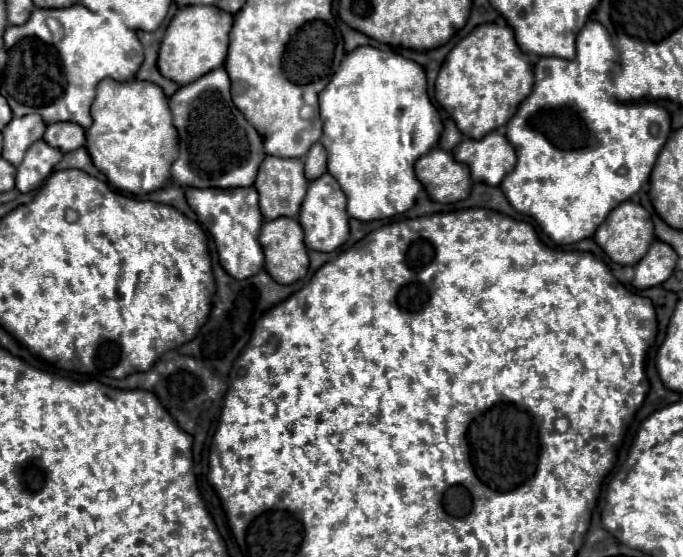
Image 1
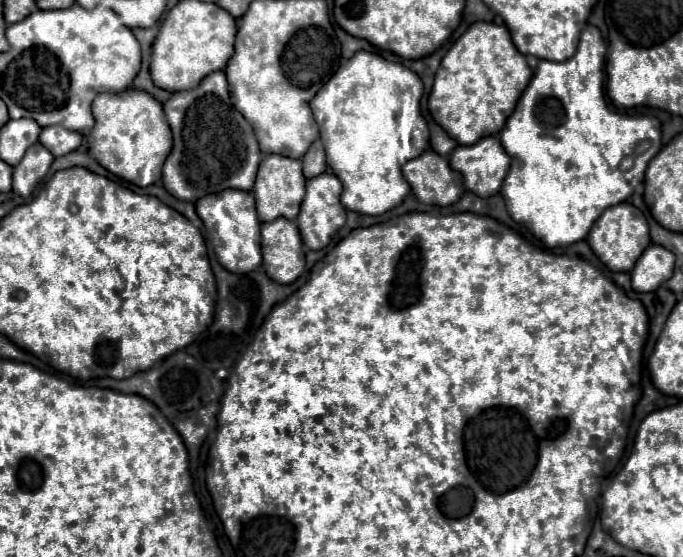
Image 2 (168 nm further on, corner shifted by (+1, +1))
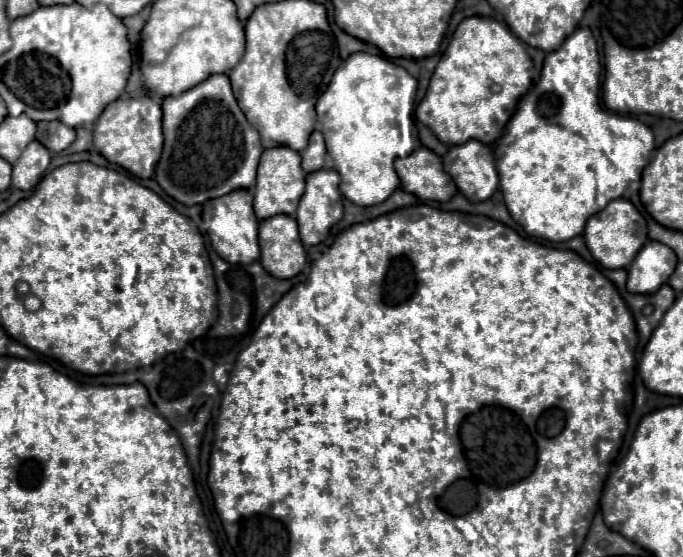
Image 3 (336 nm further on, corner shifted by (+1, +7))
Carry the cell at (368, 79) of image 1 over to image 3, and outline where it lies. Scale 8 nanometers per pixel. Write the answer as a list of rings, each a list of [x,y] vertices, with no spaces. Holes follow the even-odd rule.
[[[354,53],[334,73],[330,87],[316,103],[328,155],[340,173],[340,191],[356,205],[376,205],[398,189],[394,159],[406,157],[418,145],[414,124],[416,79],[380,55]]]

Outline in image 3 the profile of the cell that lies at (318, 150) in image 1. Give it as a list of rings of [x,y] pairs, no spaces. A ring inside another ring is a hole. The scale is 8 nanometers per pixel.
[[[314,131],[310,137],[310,143],[304,151],[300,151],[302,155],[302,169],[306,173],[310,171],[318,171],[324,167],[324,159],[326,159],[326,147],[324,147],[324,137],[320,131]]]

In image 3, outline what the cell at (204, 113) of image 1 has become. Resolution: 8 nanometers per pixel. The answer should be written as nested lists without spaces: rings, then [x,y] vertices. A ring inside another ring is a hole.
[[[210,75],[182,95],[166,97],[162,111],[164,149],[154,177],[166,195],[190,207],[230,191],[254,189],[262,143],[258,131],[242,115],[226,75]]]

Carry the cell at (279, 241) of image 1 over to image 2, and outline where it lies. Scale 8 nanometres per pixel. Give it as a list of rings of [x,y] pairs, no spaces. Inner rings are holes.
[[[290,219],[262,223],[262,257],[264,271],[278,283],[294,283],[304,271],[304,249],[298,225]]]

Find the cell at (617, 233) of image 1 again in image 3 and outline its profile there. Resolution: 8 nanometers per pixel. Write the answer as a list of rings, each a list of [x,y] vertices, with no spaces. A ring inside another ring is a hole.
[[[628,199],[610,201],[598,215],[592,215],[584,229],[584,239],[594,259],[606,269],[624,269],[634,261],[634,255],[648,239],[646,221]]]

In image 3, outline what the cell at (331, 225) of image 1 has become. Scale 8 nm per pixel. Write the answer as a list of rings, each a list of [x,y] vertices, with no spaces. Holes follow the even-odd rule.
[[[320,169],[306,175],[306,191],[300,199],[295,219],[304,245],[318,245],[322,237],[342,219],[342,195],[338,191],[338,173]]]

